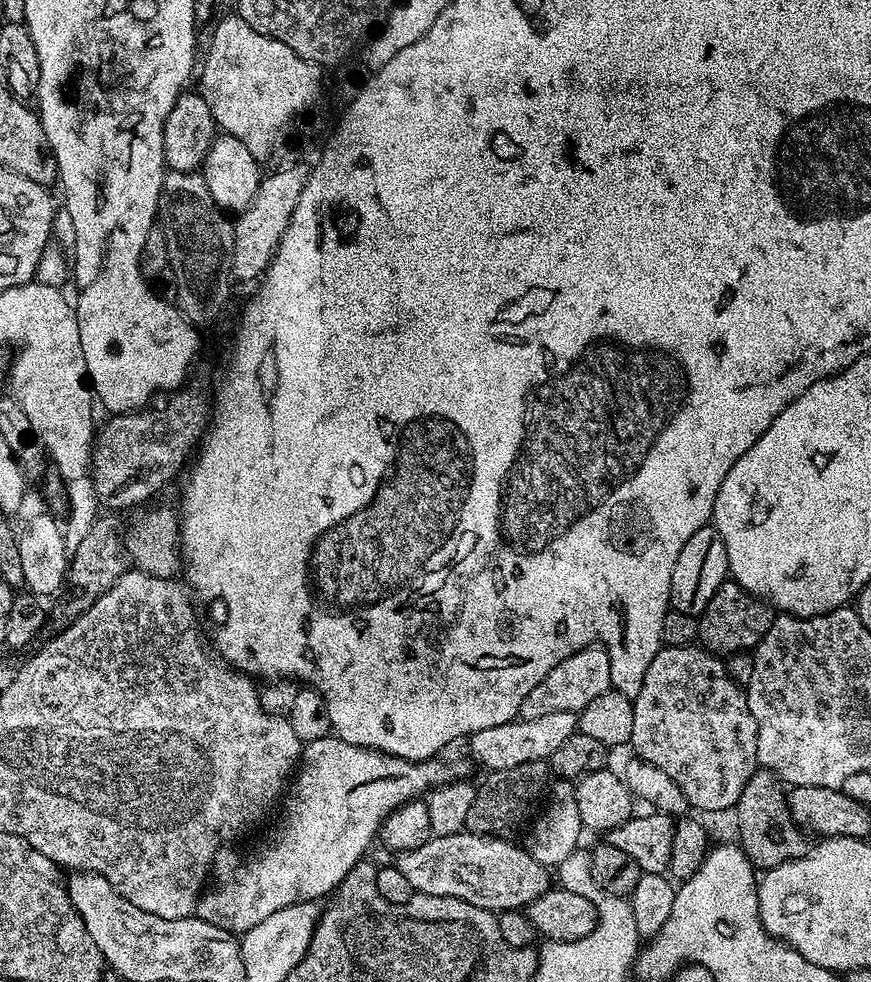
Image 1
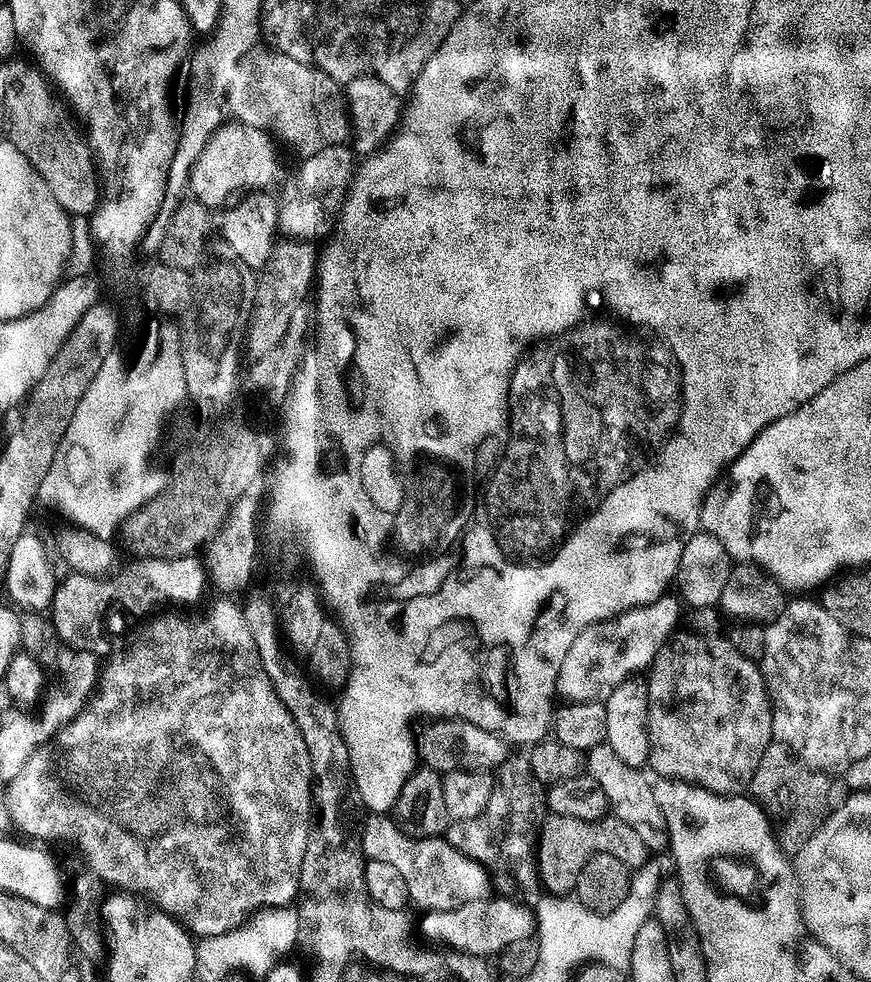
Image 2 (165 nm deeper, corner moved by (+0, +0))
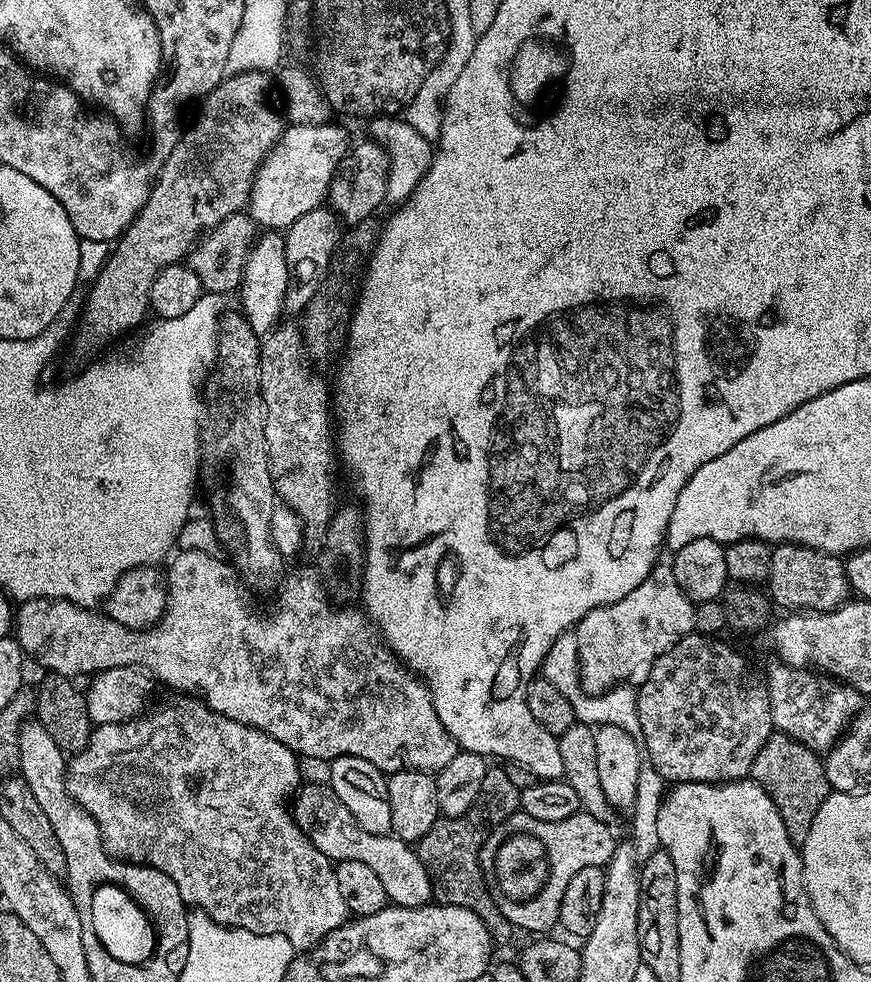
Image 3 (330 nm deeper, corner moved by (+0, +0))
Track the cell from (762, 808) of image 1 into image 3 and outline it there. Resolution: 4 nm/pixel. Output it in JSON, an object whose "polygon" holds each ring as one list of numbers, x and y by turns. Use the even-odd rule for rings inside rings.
{"polygon":[[773,731,766,746,758,750,758,758,754,758,750,776,774,802,782,818,782,826,786,834,790,834,793,844,802,846,806,842,806,834,810,834,810,826,814,826,814,814,818,814,818,806,826,802,830,791,823,759,813,749,790,738,785,732]]}

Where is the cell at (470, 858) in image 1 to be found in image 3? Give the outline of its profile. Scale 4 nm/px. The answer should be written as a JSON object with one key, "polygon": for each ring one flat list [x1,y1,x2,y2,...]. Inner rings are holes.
{"polygon":[[305,783,295,793,294,819,296,825,310,838,310,842,326,858,333,862,349,860,350,862,366,862,386,890,389,901,397,908,422,908,434,896,432,877,428,875,426,866,420,861,417,849,413,845,391,834,379,836,362,830,362,826,346,810,346,806,334,794,331,786,324,788,320,784]]}

